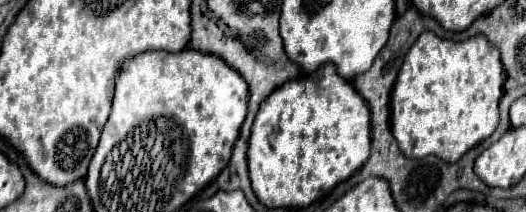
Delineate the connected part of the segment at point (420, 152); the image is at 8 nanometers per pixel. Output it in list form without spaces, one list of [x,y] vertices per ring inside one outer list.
[[[424,31],[406,53],[390,99],[390,123],[400,151],[410,159],[436,155],[446,163],[456,163],[468,149],[494,133],[504,81],[506,73],[500,63],[500,53],[486,41],[486,37],[476,35],[466,41],[450,41],[440,39],[432,31]]]

